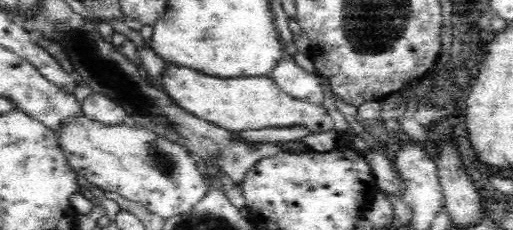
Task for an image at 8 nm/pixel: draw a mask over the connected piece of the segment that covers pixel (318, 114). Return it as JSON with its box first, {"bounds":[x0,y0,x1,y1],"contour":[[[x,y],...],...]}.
{"bounds":[160,62,335,133],"contour":[[[166,62],[166,71],[160,81],[162,89],[178,107],[228,132],[284,128],[324,133],[335,129],[334,120],[324,106],[284,93],[270,76],[221,78]]]}

